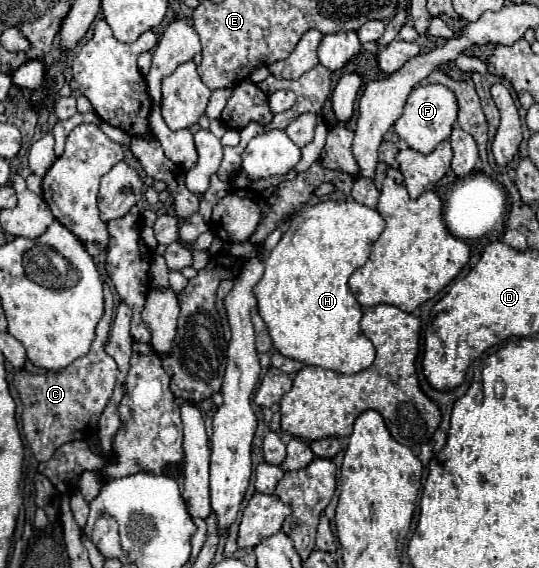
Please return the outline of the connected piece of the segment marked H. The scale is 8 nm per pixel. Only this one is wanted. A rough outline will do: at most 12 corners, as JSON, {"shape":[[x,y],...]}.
{"shape":[[322,201],[290,219],[254,287],[274,347],[358,373],[374,345],[348,277],[384,231]]}

